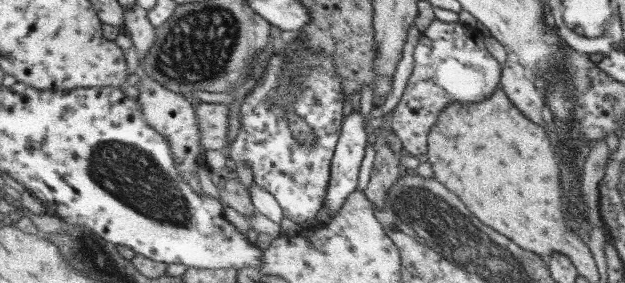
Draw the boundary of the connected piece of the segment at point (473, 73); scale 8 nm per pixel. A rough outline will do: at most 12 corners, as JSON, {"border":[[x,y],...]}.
{"border":[[476,27],[420,33],[391,130],[411,155],[448,104],[482,102],[503,66]]}

